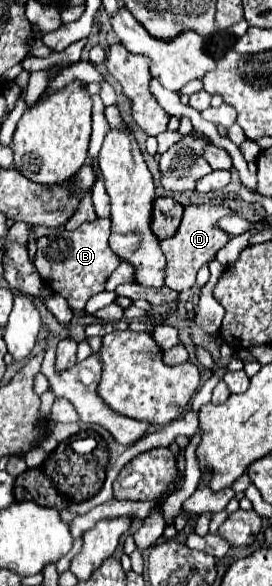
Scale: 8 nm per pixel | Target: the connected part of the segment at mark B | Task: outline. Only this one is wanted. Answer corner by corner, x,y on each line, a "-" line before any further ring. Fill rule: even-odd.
98,217
96,221
82,223
76,231
60,231
56,235
40,237
36,241
36,269
40,277
44,279
44,285
50,287
54,293
62,295
72,311
84,311
86,301
102,293
106,289
108,277
118,267
120,259
116,259
116,253
108,247
108,235
110,235
110,219

